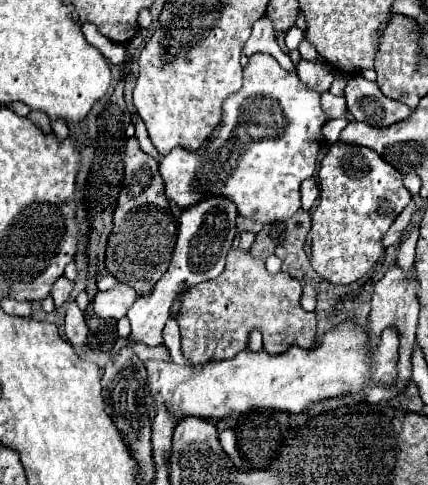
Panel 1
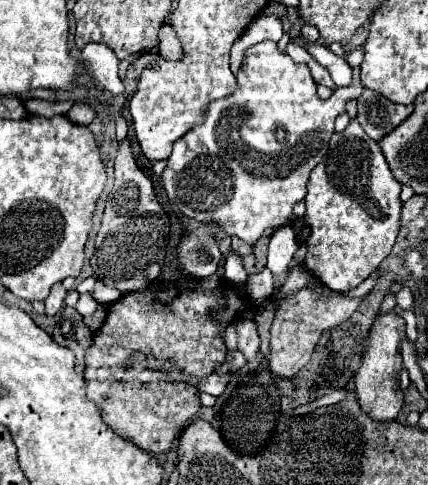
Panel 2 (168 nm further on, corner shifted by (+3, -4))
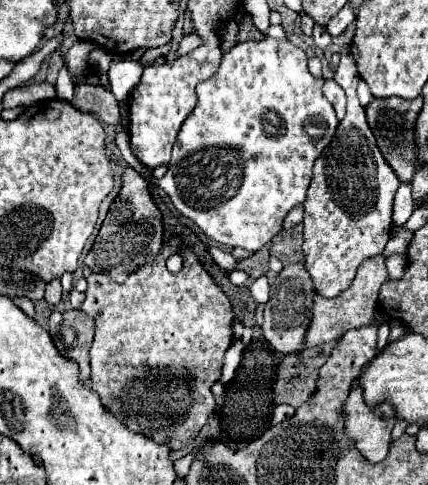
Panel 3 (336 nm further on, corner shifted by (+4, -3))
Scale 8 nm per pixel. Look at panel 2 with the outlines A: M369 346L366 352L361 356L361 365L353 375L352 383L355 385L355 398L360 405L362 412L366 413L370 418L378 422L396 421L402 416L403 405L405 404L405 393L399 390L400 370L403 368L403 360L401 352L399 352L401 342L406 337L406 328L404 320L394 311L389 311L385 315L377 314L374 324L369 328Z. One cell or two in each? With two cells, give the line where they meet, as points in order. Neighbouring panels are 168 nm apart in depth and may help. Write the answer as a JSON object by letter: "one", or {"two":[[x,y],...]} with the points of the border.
{"A":"one"}

